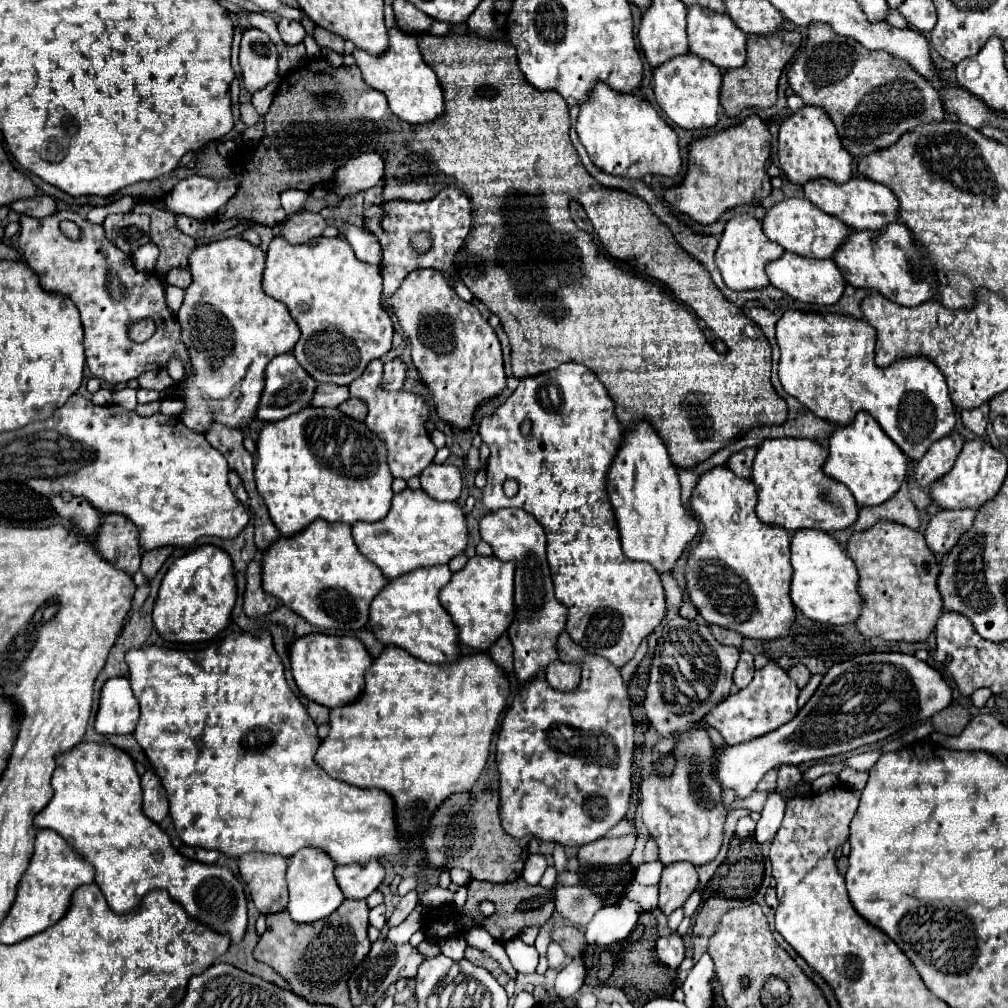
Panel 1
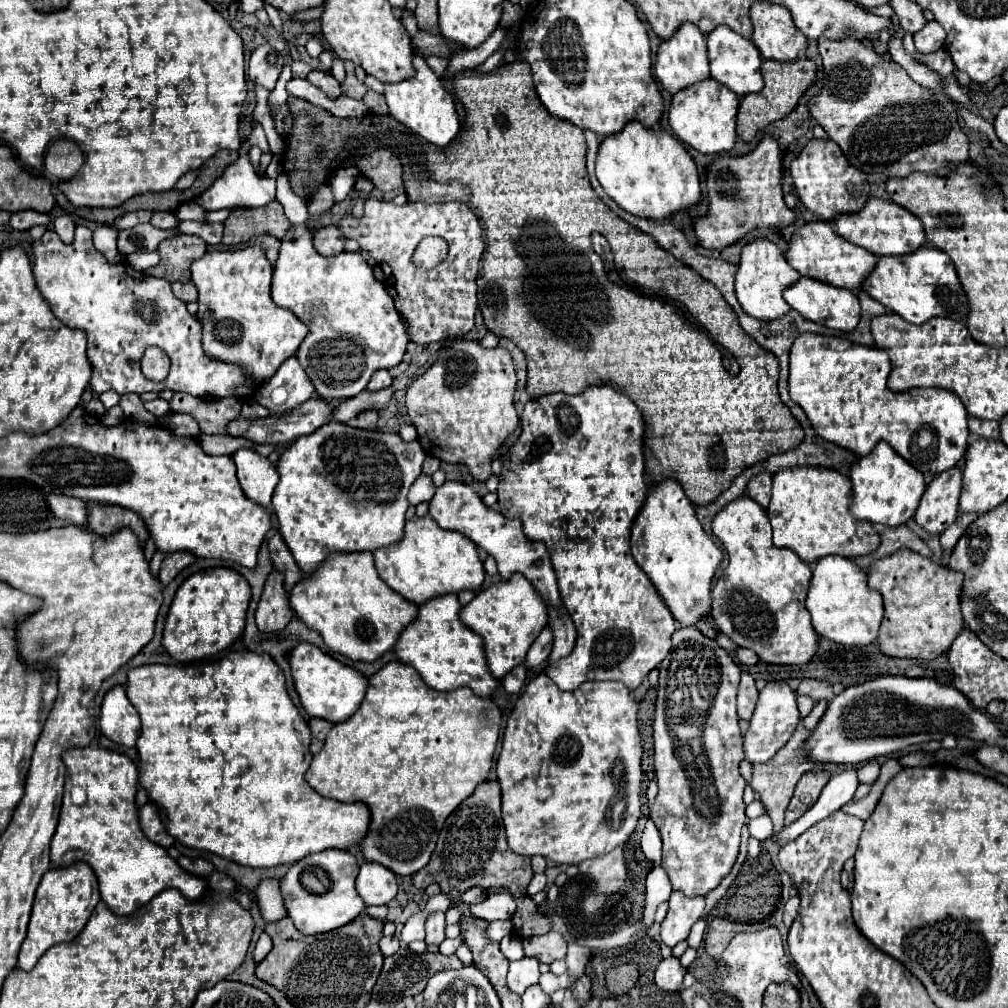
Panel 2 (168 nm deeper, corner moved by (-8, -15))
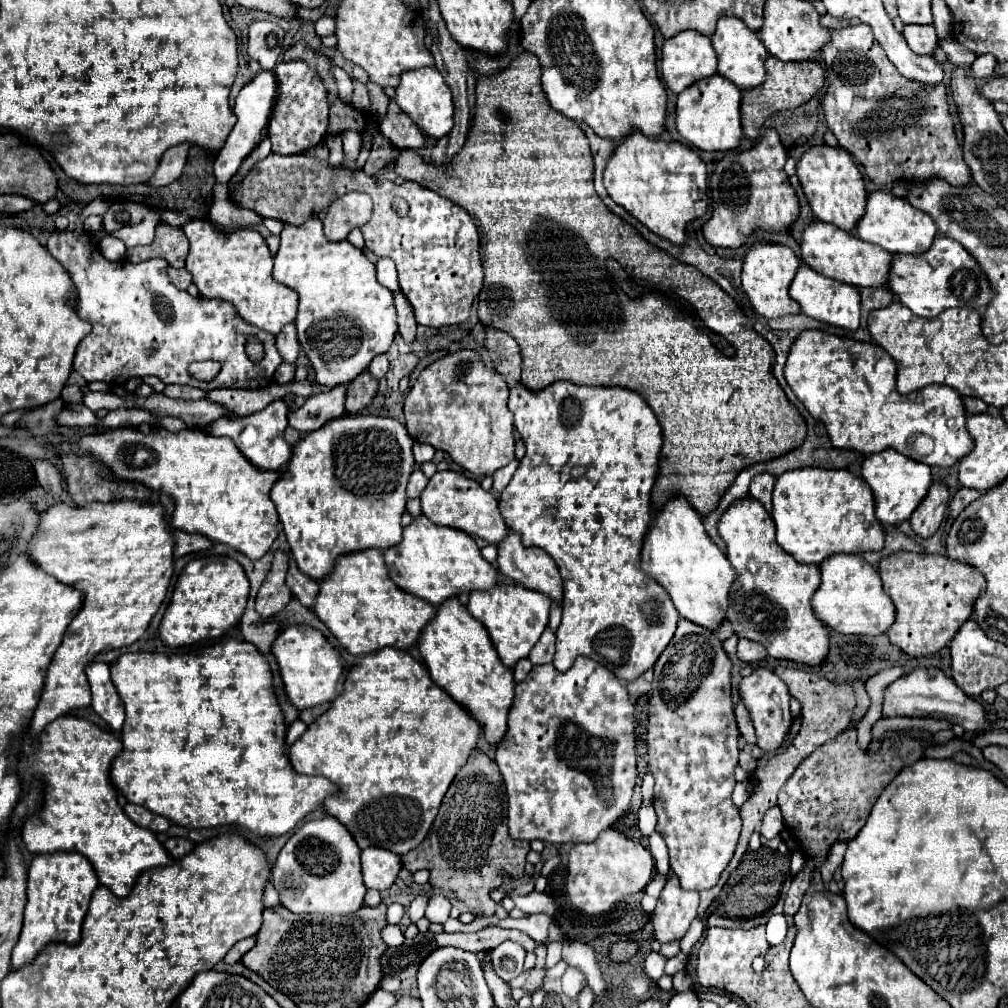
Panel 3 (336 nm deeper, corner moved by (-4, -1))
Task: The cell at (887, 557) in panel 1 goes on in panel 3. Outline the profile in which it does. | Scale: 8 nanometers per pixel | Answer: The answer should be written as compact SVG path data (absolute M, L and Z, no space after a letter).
M894 553L880 561L878 573L884 591L896 605L896 621L888 629L892 645L910 657L930 657L946 647L964 621L972 617L974 603L986 591L980 571L966 563L950 561L944 555L926 553Z

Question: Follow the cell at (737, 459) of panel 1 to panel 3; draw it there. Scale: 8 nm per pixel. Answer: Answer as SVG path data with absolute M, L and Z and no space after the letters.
M762 473L754 477L750 485L750 495L764 505L766 511L772 511L772 489L774 489L774 477L768 473Z

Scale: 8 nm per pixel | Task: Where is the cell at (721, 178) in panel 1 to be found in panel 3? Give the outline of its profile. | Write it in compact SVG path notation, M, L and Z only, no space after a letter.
M768 129L762 141L750 151L730 151L710 177L712 185L712 217L704 223L702 231L710 245L738 249L748 241L754 231L786 233L800 215L800 205L794 187L784 173L788 155L774 129Z

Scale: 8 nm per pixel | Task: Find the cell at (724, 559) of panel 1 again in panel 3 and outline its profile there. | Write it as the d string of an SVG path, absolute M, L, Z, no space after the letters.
M752 497L736 501L730 511L720 517L718 527L726 543L726 557L738 571L728 609L728 621L734 625L736 635L764 645L774 659L820 665L830 649L830 631L814 615L810 603L812 593L820 587L820 569L816 565L798 565L794 557L778 549L774 541L774 521Z

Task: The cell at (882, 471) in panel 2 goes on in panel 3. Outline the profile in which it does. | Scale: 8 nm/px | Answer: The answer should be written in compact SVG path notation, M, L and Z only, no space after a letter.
M886 449L882 453L866 457L862 465L862 475L866 483L870 485L874 499L876 499L876 517L884 525L894 525L908 521L914 509L920 505L920 501L926 497L928 489L932 487L932 473L928 465L910 461L908 457L902 457L902 453L894 449Z

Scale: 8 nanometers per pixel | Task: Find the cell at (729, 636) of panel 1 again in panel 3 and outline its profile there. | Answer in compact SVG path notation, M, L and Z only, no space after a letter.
M740 639L738 641L738 659L746 661L746 663L756 663L756 661L764 661L768 657L766 649L760 643L754 643L750 639Z

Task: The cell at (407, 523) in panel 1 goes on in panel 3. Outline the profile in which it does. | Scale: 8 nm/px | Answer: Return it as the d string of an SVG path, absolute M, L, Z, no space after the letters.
M424 515L414 519L404 529L402 543L384 551L384 557L392 581L402 591L426 599L436 607L440 607L450 597L458 597L460 593L488 591L498 581L496 569L492 567L492 563L482 559L480 549L468 533L434 525Z

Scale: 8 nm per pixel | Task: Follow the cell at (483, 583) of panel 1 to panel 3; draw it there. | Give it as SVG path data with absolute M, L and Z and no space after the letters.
M498 585L496 589L486 593L472 593L468 601L468 611L486 627L502 663L506 667L514 667L520 659L528 657L530 649L548 627L550 605L552 599L544 593L530 591L522 585Z

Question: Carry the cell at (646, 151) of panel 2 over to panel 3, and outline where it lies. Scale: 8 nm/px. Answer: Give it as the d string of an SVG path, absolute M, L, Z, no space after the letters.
M636 131L630 137L622 139L616 147L604 171L604 187L614 203L622 205L652 233L674 245L686 245L686 225L694 219L704 217L708 209L708 173L704 161L682 143L664 143L662 139L650 139Z

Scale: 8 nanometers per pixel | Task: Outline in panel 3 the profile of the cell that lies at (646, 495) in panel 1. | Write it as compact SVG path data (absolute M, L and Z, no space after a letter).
M684 497L670 499L662 513L656 515L654 525L650 525L642 547L642 569L670 593L682 619L706 627L712 633L718 631L726 619L730 589L738 573L732 569L726 555L712 543L700 515Z

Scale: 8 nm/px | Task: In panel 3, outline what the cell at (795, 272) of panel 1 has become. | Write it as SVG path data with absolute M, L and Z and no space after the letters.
M800 265L790 285L790 297L798 301L802 313L812 319L818 319L818 321L824 321L842 329L850 329L850 331L856 331L860 325L860 291L852 285L824 277L816 273L814 269L810 269L808 265Z

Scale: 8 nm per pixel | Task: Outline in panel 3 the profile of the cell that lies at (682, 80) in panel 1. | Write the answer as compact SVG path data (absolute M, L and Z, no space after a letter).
M722 75L708 77L682 91L676 101L676 127L678 133L702 151L730 151L740 145L740 101L742 91L726 81Z

